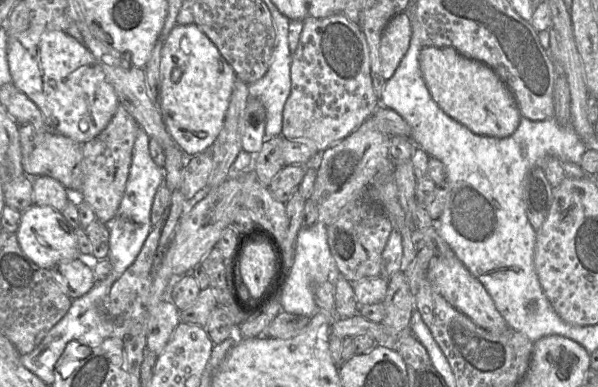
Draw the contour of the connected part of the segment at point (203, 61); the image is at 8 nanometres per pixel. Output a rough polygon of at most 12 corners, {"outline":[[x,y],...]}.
{"outline":[[196,24],[161,50],[159,109],[186,157],[210,151],[236,81]]}

